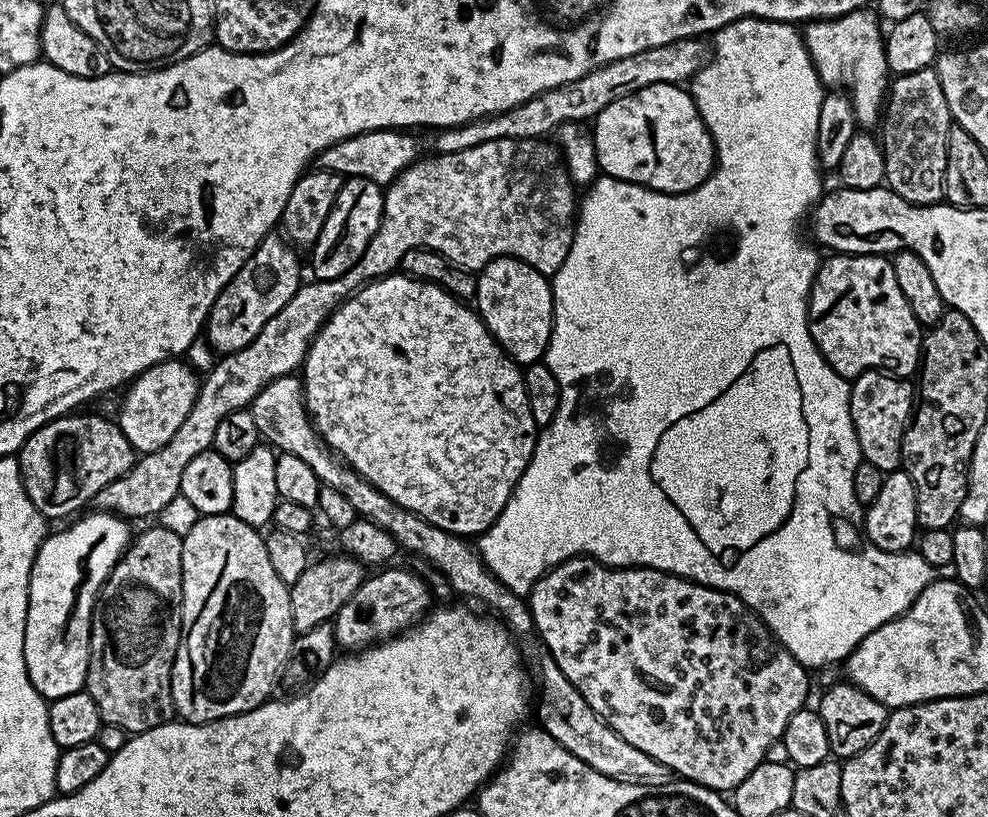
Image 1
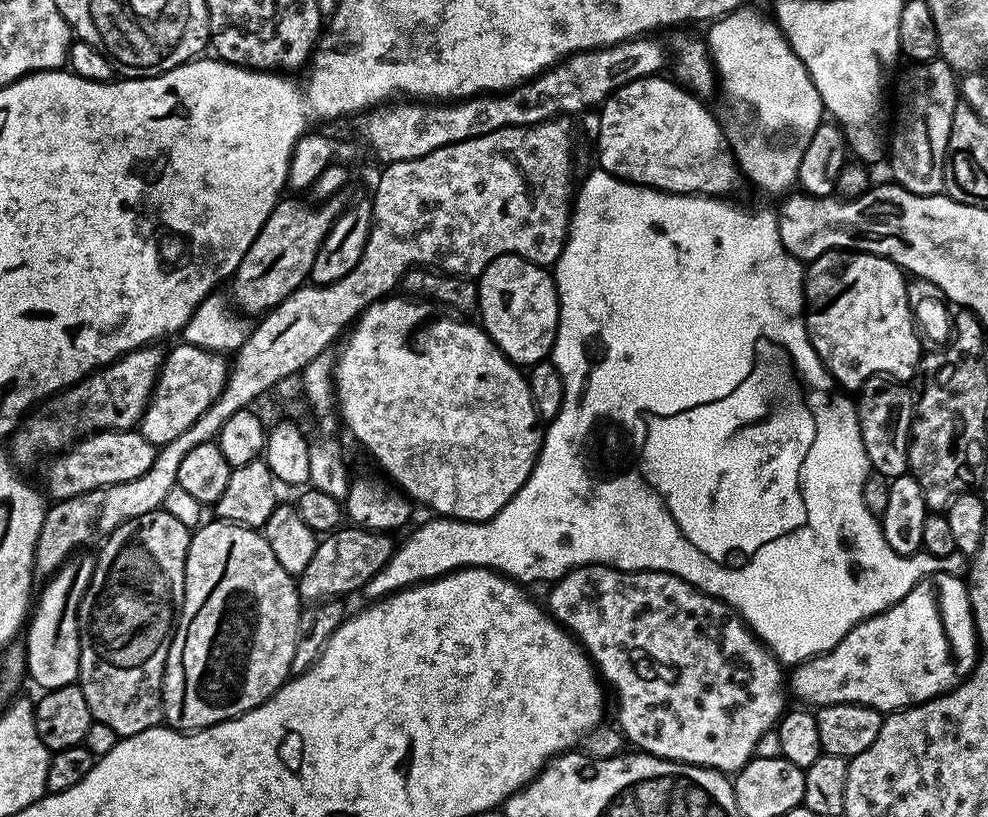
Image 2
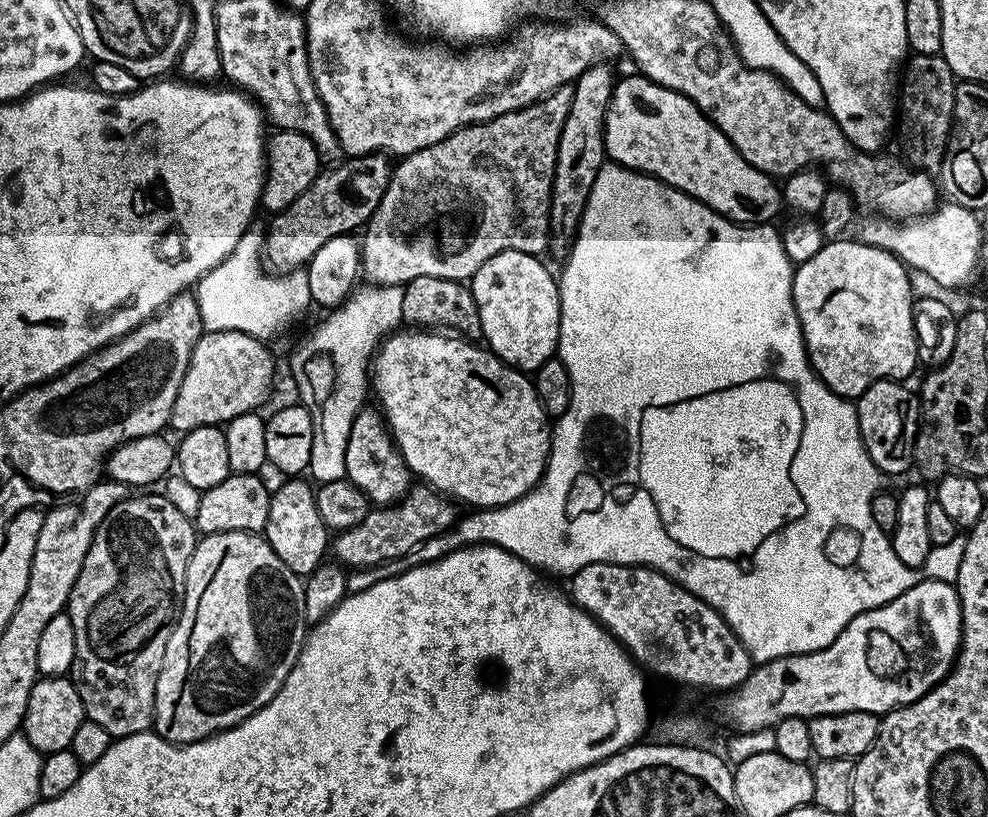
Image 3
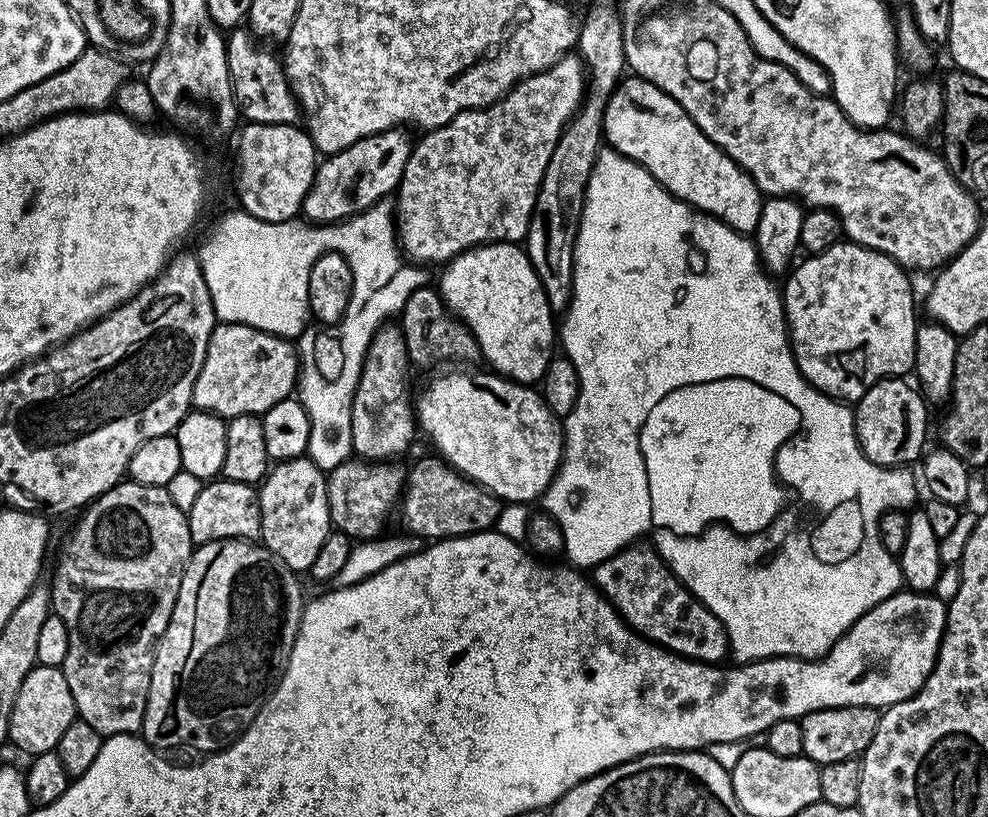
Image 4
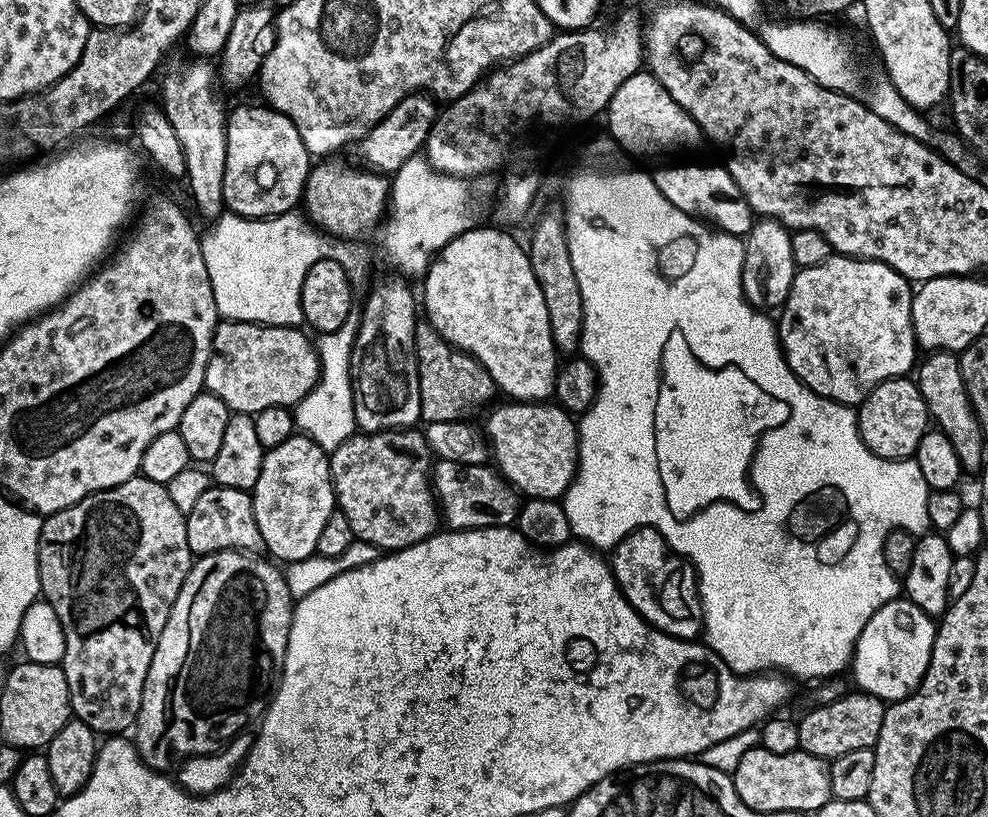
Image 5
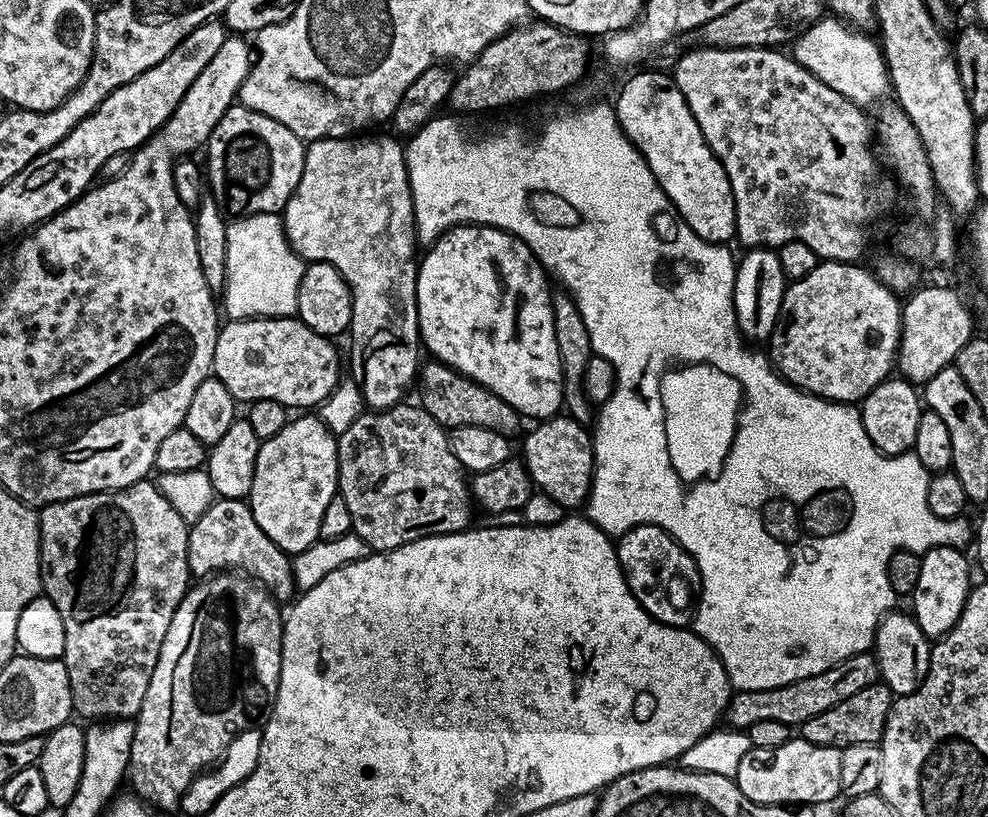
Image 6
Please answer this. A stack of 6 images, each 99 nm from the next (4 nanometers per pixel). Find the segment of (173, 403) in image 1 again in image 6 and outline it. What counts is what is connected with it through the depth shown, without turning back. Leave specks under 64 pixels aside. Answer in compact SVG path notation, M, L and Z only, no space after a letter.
M261 316L247 320L232 320L216 334L212 372L215 379L230 390L237 402L273 400L289 410L316 410L332 397L336 385L342 379L340 352L329 337L310 330L296 316Z

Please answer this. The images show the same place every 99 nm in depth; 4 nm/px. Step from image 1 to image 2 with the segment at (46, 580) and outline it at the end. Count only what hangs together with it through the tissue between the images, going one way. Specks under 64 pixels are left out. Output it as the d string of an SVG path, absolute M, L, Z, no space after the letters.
M80 559L69 560L64 567L52 575L45 583L48 585L41 592L39 589L38 599L31 609L30 619L26 624L26 632L28 630L28 640L26 639L27 675L30 680L32 676L33 682L40 687L40 690L76 684L80 675L78 670L78 658L80 657L78 610L80 609L80 599L84 597L84 591L88 589L89 574L96 565L95 559Z

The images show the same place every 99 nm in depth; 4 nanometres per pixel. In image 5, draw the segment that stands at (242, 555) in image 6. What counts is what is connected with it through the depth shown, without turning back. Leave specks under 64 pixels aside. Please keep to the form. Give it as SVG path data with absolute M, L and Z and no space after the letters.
M210 486L198 503L185 515L186 542L190 542L193 557L211 552L247 552L256 554L264 548L264 539L254 518L251 492Z

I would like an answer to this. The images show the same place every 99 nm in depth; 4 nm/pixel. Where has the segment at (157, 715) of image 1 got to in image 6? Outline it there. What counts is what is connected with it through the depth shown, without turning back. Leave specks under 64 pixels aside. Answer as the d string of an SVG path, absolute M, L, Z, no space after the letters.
M145 478L134 482L129 488L116 488L112 492L91 492L85 496L75 496L69 500L62 502L54 502L48 504L44 508L39 509L38 523L40 526L40 586L43 595L50 598L50 602L54 602L54 606L58 606L58 614L62 614L62 626L66 626L66 650L63 654L63 662L66 666L66 674L70 678L70 690L72 691L72 711L77 717L85 716L88 722L111 722L114 720L132 720L140 713L142 706L142 698L146 698L146 686L150 686L150 674L154 674L154 666L158 666L158 654L162 650L162 642L166 638L166 630L170 630L170 618L174 618L174 610L178 610L178 606L182 602L182 598L190 587L190 573L188 571L188 529L189 521L182 518L182 514L178 514L178 510L174 510L174 506L170 506L170 502L166 502L166 498L160 493L159 487L155 483L151 484L151 479Z

